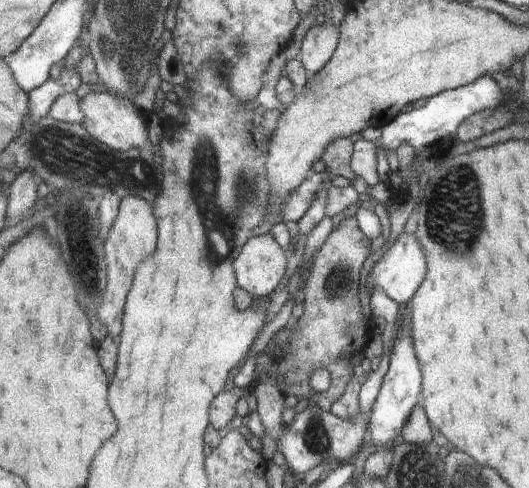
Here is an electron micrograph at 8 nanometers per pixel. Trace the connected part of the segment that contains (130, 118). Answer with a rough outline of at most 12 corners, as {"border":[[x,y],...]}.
{"border":[[89,92],[82,125],[116,151],[147,142],[145,120],[129,99]]}

